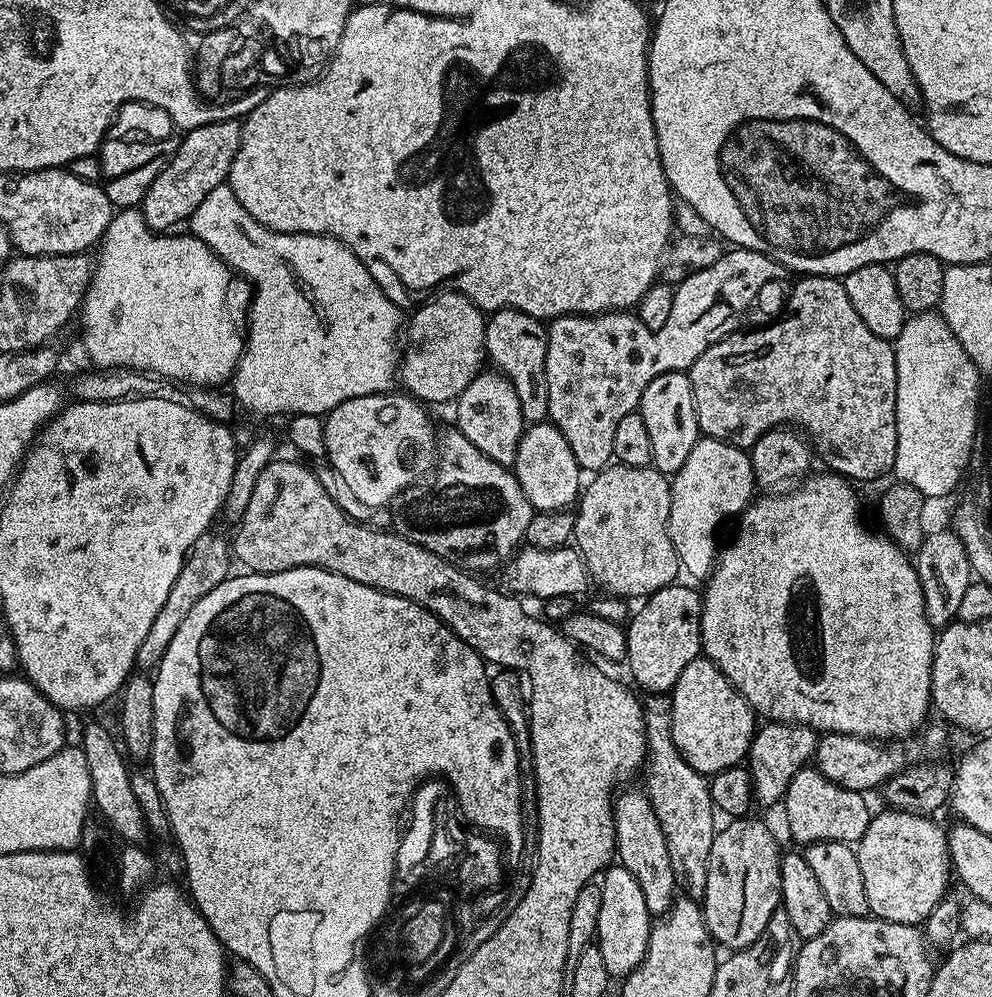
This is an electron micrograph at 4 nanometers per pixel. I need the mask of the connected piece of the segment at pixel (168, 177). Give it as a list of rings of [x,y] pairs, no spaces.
[[[215,120],[213,124],[203,124],[197,128],[187,129],[183,133],[178,150],[172,155],[171,162],[168,163],[154,178],[150,190],[146,190],[144,200],[139,204],[139,209],[144,215],[144,221],[148,227],[157,234],[167,233],[175,224],[183,225],[198,210],[202,198],[214,190],[214,186],[225,183],[228,179],[228,171],[234,162],[234,154],[238,154],[240,145],[240,124],[236,120]]]

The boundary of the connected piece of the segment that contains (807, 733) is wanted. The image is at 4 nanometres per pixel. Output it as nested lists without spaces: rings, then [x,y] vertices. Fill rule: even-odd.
[[[768,722],[757,727],[756,736],[746,757],[746,767],[752,775],[752,791],[757,805],[779,805],[783,801],[790,786],[790,778],[794,778],[794,774],[798,774],[798,770],[815,757],[817,739],[816,729],[801,724]]]

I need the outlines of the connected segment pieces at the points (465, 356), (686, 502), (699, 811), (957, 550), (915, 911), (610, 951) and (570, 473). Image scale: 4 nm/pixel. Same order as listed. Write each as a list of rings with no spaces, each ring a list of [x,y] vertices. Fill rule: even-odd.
[[[444,290],[436,295],[429,304],[421,303],[413,311],[417,312],[412,321],[409,324],[407,321],[402,336],[402,359],[398,364],[398,380],[401,385],[404,383],[403,391],[428,406],[455,401],[486,364],[485,313],[461,292]]]
[[[701,438],[697,440],[694,450],[690,450],[686,462],[682,462],[682,470],[671,477],[670,483],[670,542],[685,573],[707,578],[716,567],[716,531],[731,516],[732,519],[739,517],[754,499],[752,488],[756,484],[756,476],[752,472],[751,455],[724,440]]]
[[[652,694],[643,701],[644,725],[646,726],[646,742],[648,754],[642,769],[643,775],[648,775],[646,795],[652,801],[654,814],[658,818],[658,826],[662,826],[662,838],[666,838],[666,850],[670,850],[670,866],[674,866],[676,887],[687,899],[703,901],[706,890],[706,870],[710,862],[710,846],[718,831],[717,813],[711,800],[709,781],[690,762],[682,758],[678,746],[674,746],[672,737],[672,701],[667,695]]]
[[[931,532],[925,535],[921,546],[914,553],[918,582],[922,584],[922,598],[926,606],[926,618],[933,629],[943,630],[958,617],[958,606],[966,595],[966,586],[974,582],[970,558],[966,546],[956,537],[955,532]]]
[[[883,810],[884,812],[876,812],[872,817],[872,821],[866,826],[866,834],[862,834],[862,838],[855,845],[856,857],[858,858],[858,867],[862,870],[862,883],[866,885],[866,902],[871,915],[878,920],[889,920],[890,922],[902,922],[903,924],[923,925],[924,919],[930,914],[930,910],[934,910],[934,906],[938,906],[940,900],[945,899],[948,888],[948,876],[950,880],[950,861],[948,858],[948,837],[945,829],[940,829],[935,824],[935,819],[927,816],[919,816],[918,814],[910,814],[909,812],[894,812],[891,810]]]
[[[619,866],[605,868],[599,886],[602,892],[602,910],[598,914],[595,943],[602,950],[602,959],[606,961],[609,977],[623,978],[629,976],[642,962],[654,918],[646,910],[646,898],[630,870]]]
[[[550,422],[528,424],[525,427],[522,438],[518,442],[514,471],[522,486],[522,494],[526,494],[530,506],[536,512],[562,512],[571,509],[579,501],[582,491],[582,479],[580,480],[582,469],[574,458],[574,450],[570,450],[570,442],[562,438],[562,430],[558,430]]]

